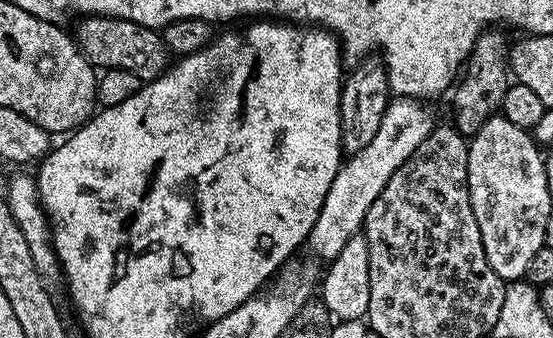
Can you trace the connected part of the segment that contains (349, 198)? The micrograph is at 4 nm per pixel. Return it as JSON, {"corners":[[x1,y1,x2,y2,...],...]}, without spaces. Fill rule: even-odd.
{"corners":[[404,96,393,98,373,140,341,164,334,181,331,182,326,201,319,211,318,221,311,227,311,233,306,240,307,247,317,256,314,256,317,260,331,262,342,251,350,237,361,232,366,213,386,187,386,182,432,132,436,120,433,113,425,107,427,106,421,100]]}

